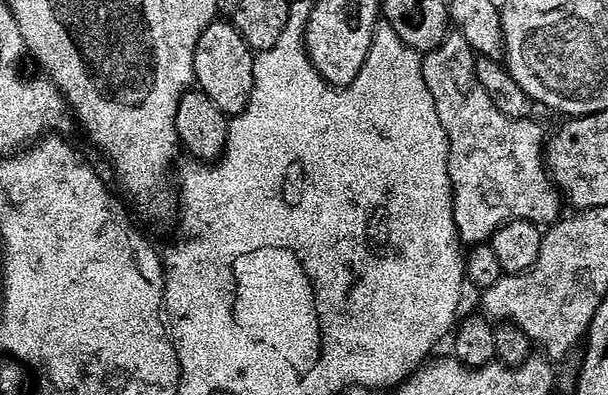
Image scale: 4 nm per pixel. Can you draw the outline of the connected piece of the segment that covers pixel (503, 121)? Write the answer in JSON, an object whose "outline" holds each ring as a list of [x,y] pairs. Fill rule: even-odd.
{"outline":[[[446,37],[436,50],[424,55],[421,71],[449,141],[453,219],[458,239],[462,243],[481,244],[498,226],[504,226],[514,218],[525,218],[538,224],[558,221],[562,199],[543,161],[546,138],[540,124],[532,122],[529,116],[512,118],[499,112],[499,108],[491,104],[491,96],[487,96],[477,83],[469,54],[471,47],[465,38]]]}

